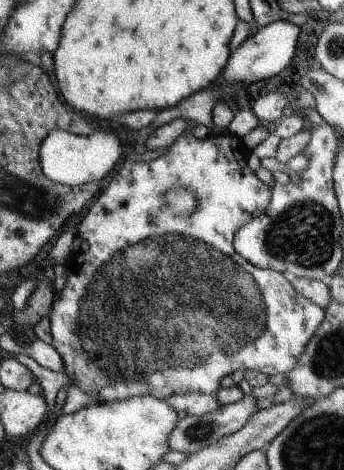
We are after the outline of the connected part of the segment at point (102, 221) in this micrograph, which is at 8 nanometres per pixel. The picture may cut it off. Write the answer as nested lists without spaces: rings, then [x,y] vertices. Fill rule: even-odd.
[[[192,133],[188,136],[178,137],[172,145],[169,146],[168,152],[162,157],[149,161],[135,161],[128,159],[124,162],[124,166],[118,170],[118,174],[108,183],[108,188],[102,191],[101,197],[90,207],[86,218],[80,220],[78,226],[78,237],[86,239],[88,242],[88,252],[81,252],[72,255],[65,262],[65,270],[67,271],[66,283],[59,298],[54,301],[54,332],[53,338],[58,338],[58,326],[72,326],[76,330],[72,330],[72,338],[74,334],[78,336],[82,348],[86,350],[88,358],[106,374],[134,374],[138,378],[146,378],[152,372],[160,372],[166,368],[166,320],[168,320],[168,328],[170,328],[170,338],[172,342],[176,342],[176,356],[172,356],[172,366],[174,366],[174,358],[180,358],[180,348],[184,348],[184,370],[182,364],[178,364],[180,360],[176,360],[176,368],[172,372],[168,368],[168,378],[166,384],[160,384],[160,390],[152,390],[152,396],[159,399],[167,398],[173,395],[185,395],[186,393],[201,392],[206,395],[215,395],[217,389],[227,383],[230,376],[236,370],[258,370],[264,374],[272,376],[272,374],[289,373],[300,361],[301,354],[308,348],[309,342],[316,336],[317,330],[325,320],[325,310],[318,306],[317,303],[307,299],[305,295],[300,294],[289,281],[289,276],[285,273],[272,269],[263,269],[254,266],[248,262],[241,254],[236,252],[233,247],[233,237],[239,228],[248,225],[256,216],[260,216],[270,204],[270,188],[260,182],[256,178],[256,173],[252,172],[246,164],[246,154],[242,152],[244,146],[242,144],[234,144],[240,142],[238,137],[232,134],[213,133],[208,138],[218,138],[218,140],[196,140]],[[174,189],[184,189],[186,192],[194,195],[198,200],[198,208],[188,218],[180,218],[180,216],[168,216],[167,203],[164,204],[163,196],[168,191]]]

